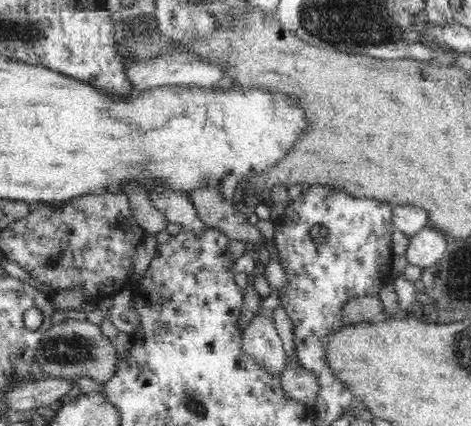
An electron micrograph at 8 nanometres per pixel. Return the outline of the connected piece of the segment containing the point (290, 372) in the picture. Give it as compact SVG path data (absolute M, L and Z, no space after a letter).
M289 362L281 375L282 390L289 399L298 400L306 406L314 405L317 400L317 379L313 371L302 369L299 362Z

